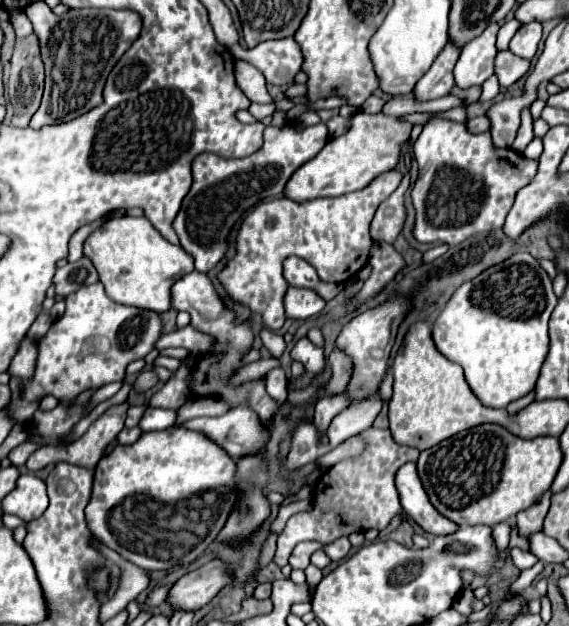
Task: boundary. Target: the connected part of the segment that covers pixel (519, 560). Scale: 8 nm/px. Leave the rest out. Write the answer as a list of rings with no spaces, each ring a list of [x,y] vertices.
[[[512,547],[510,549],[510,559],[512,559],[512,565],[518,567],[520,571],[532,567],[538,561],[538,559],[534,559],[534,555],[530,555],[530,551],[522,551],[518,547]]]

